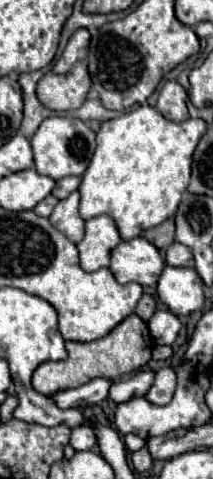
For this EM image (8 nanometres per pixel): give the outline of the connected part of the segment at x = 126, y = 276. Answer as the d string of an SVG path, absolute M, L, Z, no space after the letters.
M145 238L125 240L111 252L109 270L113 272L119 284L127 282L137 282L141 286L157 284L163 268L165 262L159 250Z

